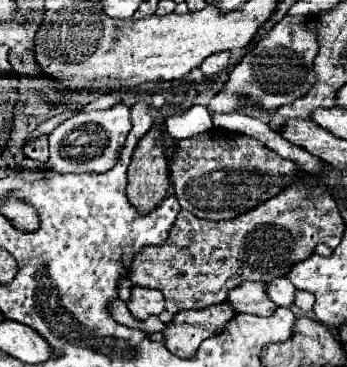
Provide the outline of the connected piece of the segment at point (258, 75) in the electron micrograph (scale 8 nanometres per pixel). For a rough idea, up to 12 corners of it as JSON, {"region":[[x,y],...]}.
{"region":[[285,16],[209,112],[275,110],[315,84],[317,16]]}

